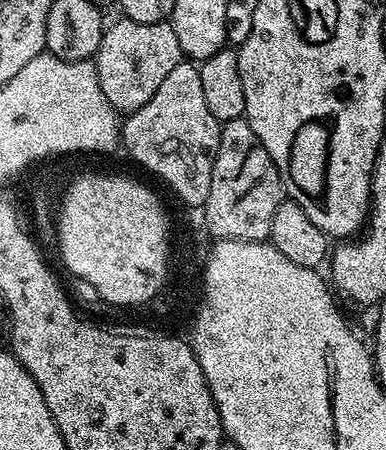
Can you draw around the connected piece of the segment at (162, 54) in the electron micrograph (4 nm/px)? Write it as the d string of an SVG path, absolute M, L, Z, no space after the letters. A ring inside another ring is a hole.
M119 17L115 24L108 26L101 37L101 45L95 50L93 62L97 69L97 77L101 81L101 93L109 101L116 113L130 113L141 109L153 93L165 81L165 76L184 58L181 45L177 45L177 33L173 33L170 22L142 23L126 17Z

